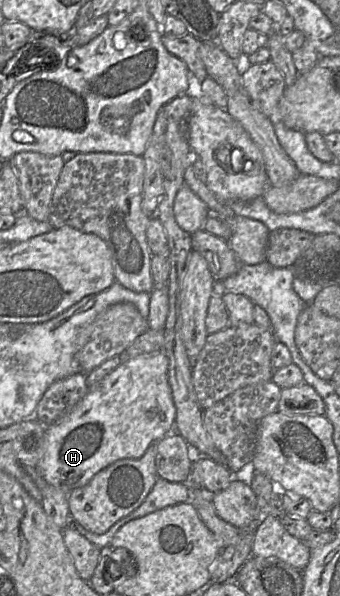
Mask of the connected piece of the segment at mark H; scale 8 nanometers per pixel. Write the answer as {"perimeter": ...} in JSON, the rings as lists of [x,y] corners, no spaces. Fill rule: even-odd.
{"perimeter":[[[163,351],[125,358],[103,380],[88,388],[87,394],[63,419],[49,425],[44,453],[36,470],[45,482],[67,493],[81,488],[101,470],[122,459],[139,459],[146,450],[175,429],[176,409],[168,382],[168,358]]]}

